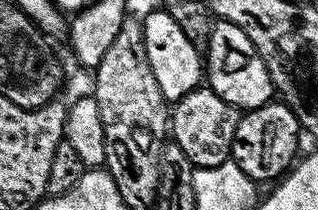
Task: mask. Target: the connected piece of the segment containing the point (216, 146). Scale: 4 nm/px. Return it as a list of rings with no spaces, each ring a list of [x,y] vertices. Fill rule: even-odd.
[[[201,84],[195,90],[186,92],[186,96],[178,99],[171,110],[171,141],[178,148],[182,148],[182,152],[186,152],[193,167],[214,168],[231,159],[234,132],[238,132],[241,111],[226,100],[222,100],[218,92],[214,92],[207,84]]]

